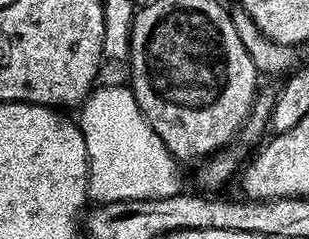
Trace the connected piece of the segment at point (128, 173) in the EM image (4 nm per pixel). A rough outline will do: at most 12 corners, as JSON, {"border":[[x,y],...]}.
{"border":[[126,85],[78,124],[98,203],[181,192],[178,163]]}

